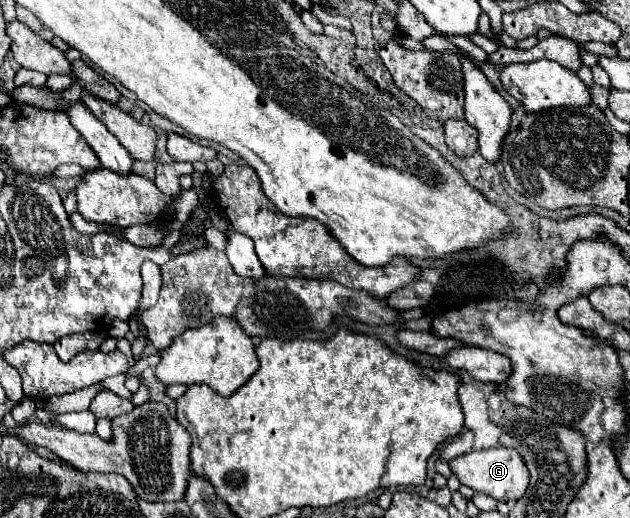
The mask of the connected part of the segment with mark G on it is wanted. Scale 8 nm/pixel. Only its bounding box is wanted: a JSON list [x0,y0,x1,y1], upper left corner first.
[441,431,529,501]

